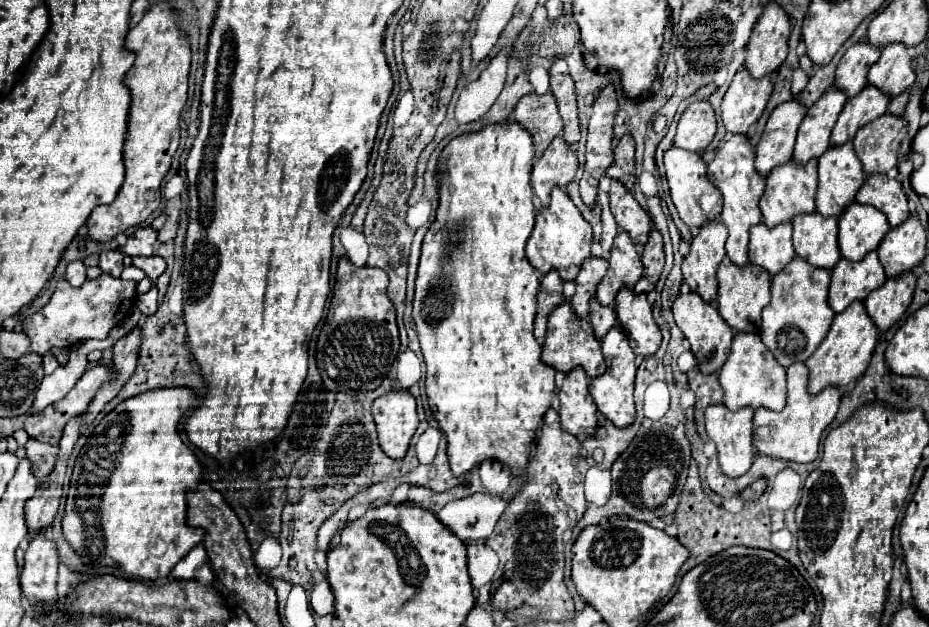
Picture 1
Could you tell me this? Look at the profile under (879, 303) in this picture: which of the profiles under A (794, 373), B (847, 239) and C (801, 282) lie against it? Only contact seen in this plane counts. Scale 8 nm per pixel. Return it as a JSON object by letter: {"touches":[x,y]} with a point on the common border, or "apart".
{"A":"apart","B":"apart","C":"apart"}

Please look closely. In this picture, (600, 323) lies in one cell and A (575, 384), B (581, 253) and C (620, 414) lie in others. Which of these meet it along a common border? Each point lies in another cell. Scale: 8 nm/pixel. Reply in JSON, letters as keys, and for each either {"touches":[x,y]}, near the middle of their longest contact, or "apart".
{"A":"apart","B":"apart","C":{"touches":[608,330]}}

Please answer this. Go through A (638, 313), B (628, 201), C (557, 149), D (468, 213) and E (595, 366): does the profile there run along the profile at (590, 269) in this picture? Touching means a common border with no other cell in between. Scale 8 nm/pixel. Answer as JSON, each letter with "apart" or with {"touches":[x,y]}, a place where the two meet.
{"A":"apart","B":"apart","C":"apart","D":"apart","E":{"touches":[575,312]}}

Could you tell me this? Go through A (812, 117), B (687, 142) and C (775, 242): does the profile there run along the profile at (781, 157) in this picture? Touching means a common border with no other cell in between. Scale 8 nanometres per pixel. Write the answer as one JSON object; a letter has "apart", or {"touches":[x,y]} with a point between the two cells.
{"A":{"touches":[796,134]},"B":"apart","C":"apart"}

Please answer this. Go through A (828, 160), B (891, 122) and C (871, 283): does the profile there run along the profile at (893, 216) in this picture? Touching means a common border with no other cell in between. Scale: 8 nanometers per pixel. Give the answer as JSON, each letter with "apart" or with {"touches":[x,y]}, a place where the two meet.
{"A":{"touches":[860,188]},"B":{"touches":[876,173]},"C":"apart"}

